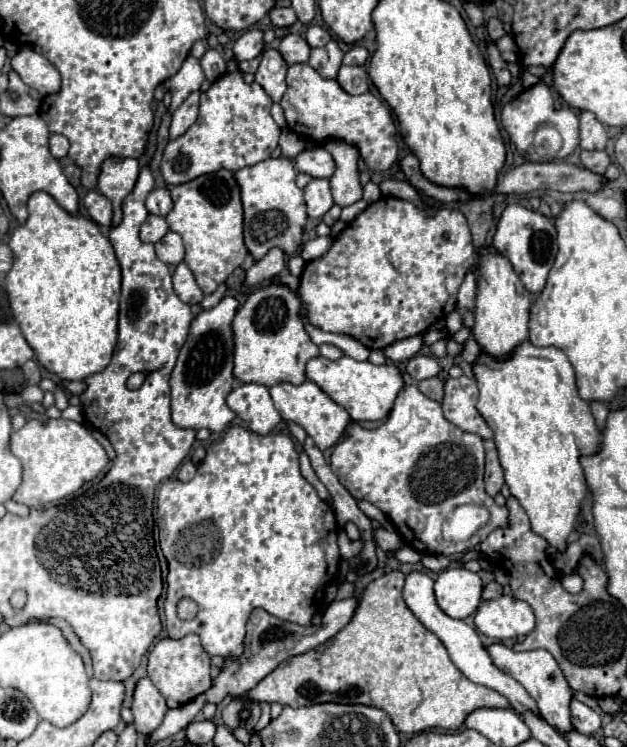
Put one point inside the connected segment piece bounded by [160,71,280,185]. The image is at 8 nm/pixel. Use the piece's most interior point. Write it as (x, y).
(234, 129)

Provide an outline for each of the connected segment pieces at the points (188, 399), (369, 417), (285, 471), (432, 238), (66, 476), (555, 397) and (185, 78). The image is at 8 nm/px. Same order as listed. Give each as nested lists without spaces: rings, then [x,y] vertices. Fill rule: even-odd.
[[[224,297],[214,309],[202,311],[190,327],[188,341],[180,349],[176,367],[170,377],[172,387],[172,421],[182,429],[210,429],[214,433],[224,431],[236,417],[226,405],[226,395],[232,391],[232,319],[238,301],[234,297]]]
[[[342,355],[336,361],[330,361],[326,357],[314,357],[306,365],[306,377],[314,381],[332,401],[342,405],[354,421],[380,421],[384,419],[398,395],[398,391],[404,387],[402,373],[396,365],[384,363],[384,365],[372,365],[368,361],[354,361],[346,355]]]
[[[230,427],[224,435],[222,441],[212,443],[206,451],[204,461],[198,467],[198,473],[192,481],[182,483],[178,479],[168,479],[166,483],[162,483],[160,491],[158,491],[158,529],[160,529],[160,547],[162,553],[168,561],[168,593],[166,593],[166,603],[164,603],[164,613],[166,613],[166,629],[168,635],[172,639],[182,639],[186,635],[198,635],[202,639],[202,647],[204,651],[214,657],[220,655],[224,659],[234,657],[238,659],[242,655],[244,649],[244,635],[246,635],[246,621],[248,615],[254,607],[262,607],[268,613],[286,619],[290,623],[298,623],[304,627],[312,625],[312,617],[318,613],[318,607],[324,599],[324,589],[328,583],[332,583],[338,575],[338,567],[340,567],[340,553],[338,553],[338,545],[336,545],[336,537],[338,537],[338,525],[336,525],[336,517],[332,507],[316,495],[316,489],[300,475],[300,465],[298,465],[298,451],[296,445],[292,441],[292,437],[288,435],[258,435],[254,431],[248,431],[244,427]],[[190,597],[198,603],[198,615],[192,621],[182,621],[176,615],[176,605],[180,599]]]
[[[382,197],[380,201],[372,203],[368,209],[364,209],[344,231],[340,237],[334,239],[332,249],[316,261],[310,261],[300,277],[300,299],[306,303],[308,309],[308,317],[310,323],[314,323],[316,327],[320,327],[322,331],[330,331],[330,333],[344,333],[350,335],[354,339],[358,339],[362,345],[366,345],[368,349],[384,349],[390,343],[398,341],[398,339],[406,339],[418,333],[424,333],[428,327],[432,327],[434,323],[438,323],[440,319],[444,319],[448,313],[452,313],[456,309],[456,293],[460,283],[464,281],[468,269],[472,269],[476,263],[476,253],[474,253],[474,245],[472,245],[472,235],[466,223],[466,217],[458,211],[458,209],[446,209],[446,207],[432,207],[428,205],[426,209],[416,207],[412,201],[406,199],[398,199],[398,197]]]
[[[30,419],[20,431],[12,433],[10,449],[22,461],[24,469],[22,485],[12,499],[16,503],[28,505],[30,509],[42,509],[58,499],[72,495],[84,483],[96,479],[98,473],[110,463],[104,447],[92,437],[90,429],[68,419]]]
[[[524,341],[502,361],[488,353],[480,353],[472,371],[480,389],[476,409],[494,431],[494,441],[510,493],[526,509],[532,531],[542,535],[558,551],[566,551],[566,537],[580,521],[580,507],[586,497],[586,481],[578,459],[580,455],[596,453],[600,447],[600,431],[594,425],[590,405],[578,395],[572,363],[558,347],[536,347]]]
[[[188,55],[188,59],[184,61],[184,65],[180,67],[180,71],[170,77],[164,87],[170,91],[172,95],[172,105],[170,105],[170,111],[178,109],[180,103],[194,91],[200,89],[204,81],[204,73],[202,73],[202,67],[200,67],[200,61],[192,55]]]

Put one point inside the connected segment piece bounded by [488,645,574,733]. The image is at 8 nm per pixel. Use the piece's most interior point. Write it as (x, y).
(536, 671)

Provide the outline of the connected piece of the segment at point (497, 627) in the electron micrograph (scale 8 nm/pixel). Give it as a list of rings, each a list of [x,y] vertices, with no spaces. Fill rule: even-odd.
[[[502,595],[492,601],[482,601],[474,623],[486,637],[502,641],[528,635],[536,627],[536,617],[526,601]]]

